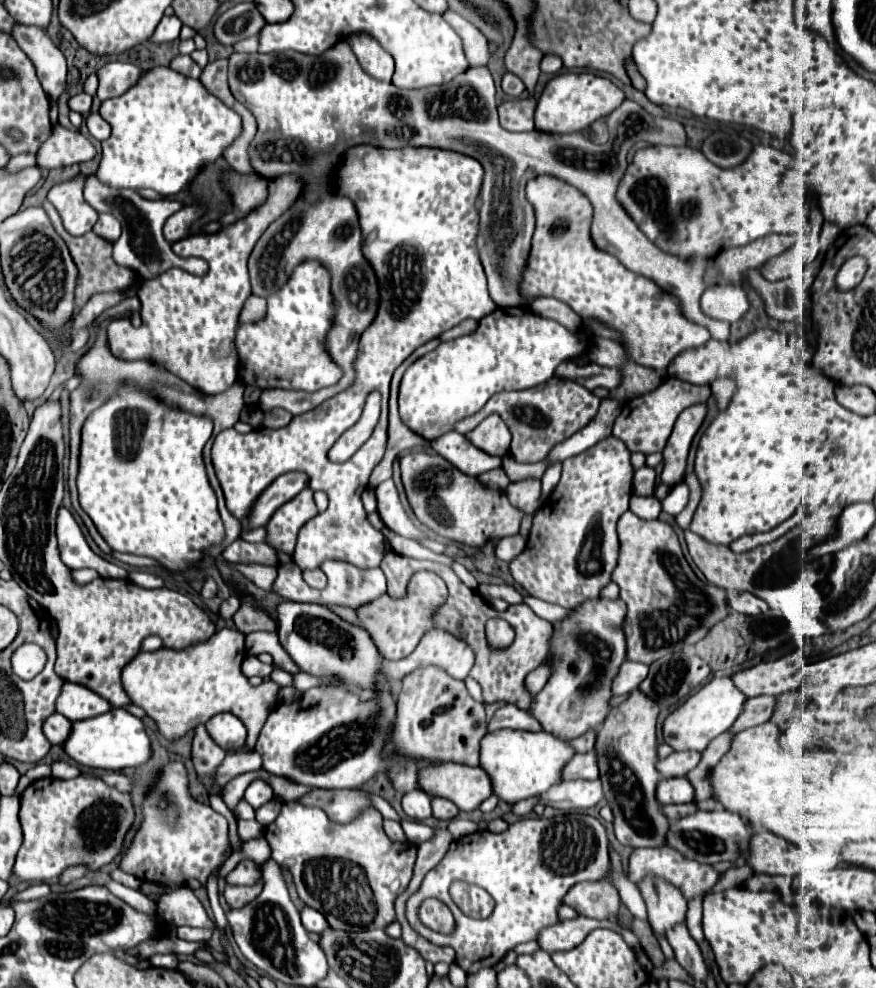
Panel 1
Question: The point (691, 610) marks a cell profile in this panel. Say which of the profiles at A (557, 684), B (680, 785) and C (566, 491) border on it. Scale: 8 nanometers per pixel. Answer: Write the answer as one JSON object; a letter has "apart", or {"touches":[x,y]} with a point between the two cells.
{"A":{"touches":[622,626]},"B":"apart","C":{"touches":[619,545]}}

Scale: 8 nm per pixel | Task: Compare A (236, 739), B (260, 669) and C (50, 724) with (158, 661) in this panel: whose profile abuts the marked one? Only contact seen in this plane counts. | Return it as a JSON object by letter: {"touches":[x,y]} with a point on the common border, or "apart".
{"A":{"touches":[236,718]},"B":{"touches":[241,671]},"C":"apart"}

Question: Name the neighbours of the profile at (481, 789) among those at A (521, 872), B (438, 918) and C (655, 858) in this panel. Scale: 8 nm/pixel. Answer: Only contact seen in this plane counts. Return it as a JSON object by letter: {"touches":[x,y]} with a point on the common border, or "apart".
{"A":"apart","B":"apart","C":"apart"}

